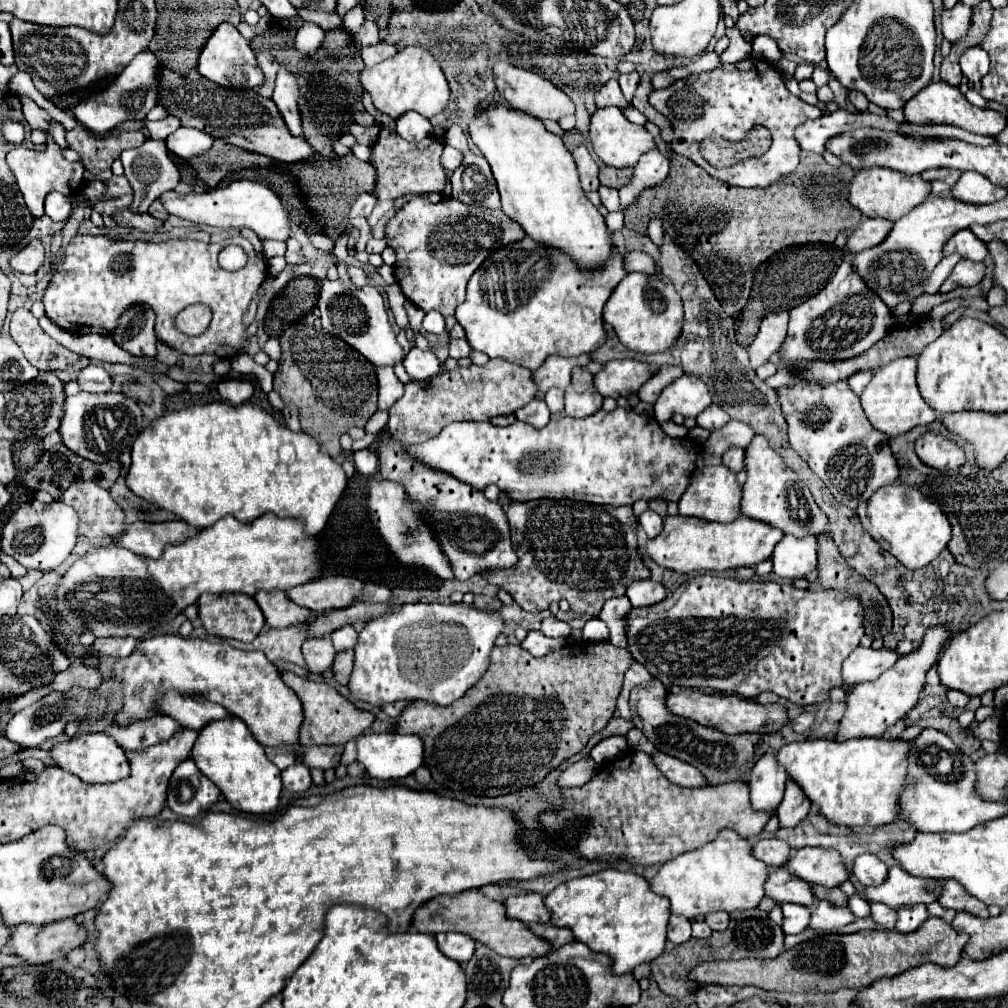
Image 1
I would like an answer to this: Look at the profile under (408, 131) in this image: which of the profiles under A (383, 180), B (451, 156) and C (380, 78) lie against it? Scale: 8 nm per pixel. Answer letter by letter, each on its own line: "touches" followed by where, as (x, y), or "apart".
A: touches (410, 141)
B: apart
C: touches (414, 111)

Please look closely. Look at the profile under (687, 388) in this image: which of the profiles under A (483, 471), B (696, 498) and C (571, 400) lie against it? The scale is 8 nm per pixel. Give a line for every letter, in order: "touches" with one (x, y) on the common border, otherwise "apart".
A: touches (656, 421)
B: apart
C: apart

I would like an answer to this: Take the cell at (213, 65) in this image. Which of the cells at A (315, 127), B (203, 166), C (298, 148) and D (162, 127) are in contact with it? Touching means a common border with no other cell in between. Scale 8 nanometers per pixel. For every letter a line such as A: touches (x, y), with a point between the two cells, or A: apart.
A: touches (251, 47)
B: apart
C: touches (222, 85)
D: apart

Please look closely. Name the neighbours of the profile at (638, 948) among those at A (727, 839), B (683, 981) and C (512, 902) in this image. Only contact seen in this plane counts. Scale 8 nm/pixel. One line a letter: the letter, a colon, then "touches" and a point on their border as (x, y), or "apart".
A: touches (660, 895)
B: touches (661, 953)
C: touches (547, 908)

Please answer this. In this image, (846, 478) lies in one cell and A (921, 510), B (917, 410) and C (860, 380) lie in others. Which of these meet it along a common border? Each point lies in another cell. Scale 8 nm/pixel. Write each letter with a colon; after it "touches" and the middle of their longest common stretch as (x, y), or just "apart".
A: touches (880, 488)
B: touches (870, 421)
C: touches (852, 390)

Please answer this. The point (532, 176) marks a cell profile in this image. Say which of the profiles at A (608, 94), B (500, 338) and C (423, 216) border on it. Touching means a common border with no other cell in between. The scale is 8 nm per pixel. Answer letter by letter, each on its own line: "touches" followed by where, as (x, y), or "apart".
A: apart
B: touches (568, 256)
C: touches (514, 221)

